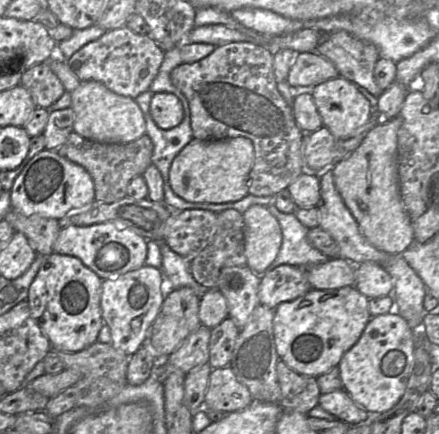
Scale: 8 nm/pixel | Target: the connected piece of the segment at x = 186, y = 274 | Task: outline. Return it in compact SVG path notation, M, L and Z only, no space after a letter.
M159 242L162 256L161 270L169 284L169 295L175 289L189 287L199 295L207 289L200 285L192 276L188 260L175 253L165 242Z

